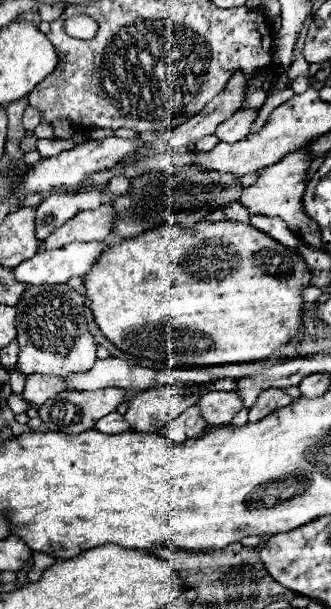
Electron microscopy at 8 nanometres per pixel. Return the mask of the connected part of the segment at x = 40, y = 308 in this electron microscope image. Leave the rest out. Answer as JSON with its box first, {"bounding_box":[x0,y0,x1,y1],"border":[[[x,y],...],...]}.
{"bounding_box":[17,284,97,378],"border":[[[65,284],[55,286],[27,286],[17,308],[17,342],[21,346],[17,370],[23,376],[29,374],[51,374],[67,378],[75,372],[85,372],[95,364],[97,344],[87,330],[85,322],[85,296],[77,294]]]}

